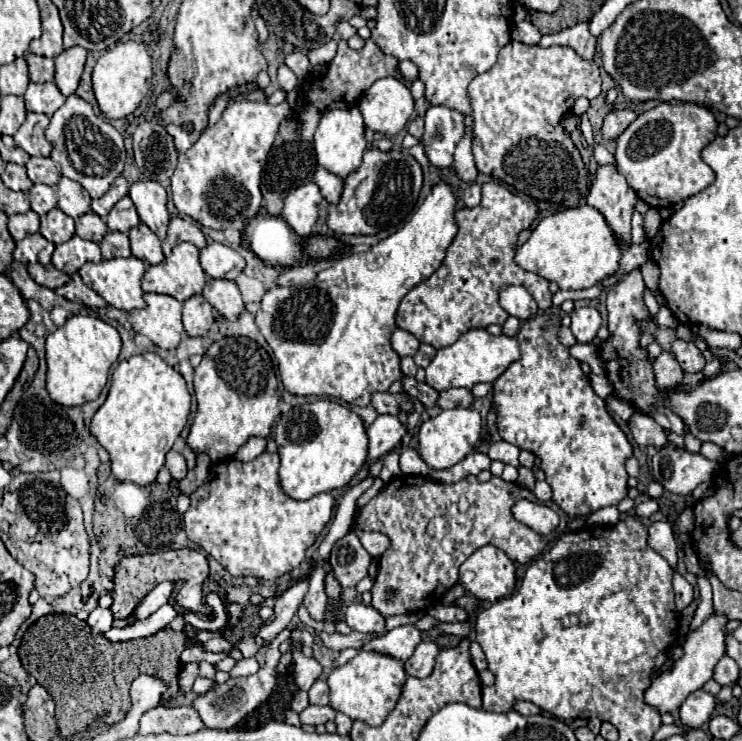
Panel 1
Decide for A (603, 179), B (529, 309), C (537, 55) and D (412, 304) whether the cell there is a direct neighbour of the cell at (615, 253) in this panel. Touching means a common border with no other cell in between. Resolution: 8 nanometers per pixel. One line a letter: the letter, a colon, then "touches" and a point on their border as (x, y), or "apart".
A: touches (607, 222)
B: apart
C: touches (573, 206)
D: touches (528, 270)

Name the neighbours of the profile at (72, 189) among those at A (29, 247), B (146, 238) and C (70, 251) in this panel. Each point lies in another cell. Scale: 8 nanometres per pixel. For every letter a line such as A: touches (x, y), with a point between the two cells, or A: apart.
A: apart
B: apart
C: apart

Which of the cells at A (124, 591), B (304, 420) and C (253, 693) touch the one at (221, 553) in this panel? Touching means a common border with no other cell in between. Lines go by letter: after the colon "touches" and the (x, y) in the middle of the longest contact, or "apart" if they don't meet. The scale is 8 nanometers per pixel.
A: touches (199, 550)
B: touches (283, 489)
C: apart

